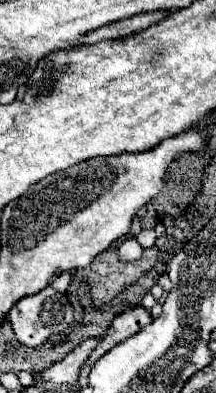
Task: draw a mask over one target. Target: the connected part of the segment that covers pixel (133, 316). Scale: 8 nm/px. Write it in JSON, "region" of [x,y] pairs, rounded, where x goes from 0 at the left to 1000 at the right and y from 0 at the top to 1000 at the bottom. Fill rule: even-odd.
{"region":[[[653,774],[644,779],[616,779],[606,789],[579,789],[569,799],[551,799],[551,809],[532,809],[532,819],[514,824],[514,855],[542,860],[542,870],[634,850],[653,835],[671,835],[681,824],[708,819],[708,804],[699,804],[699,789],[662,784]]]}

